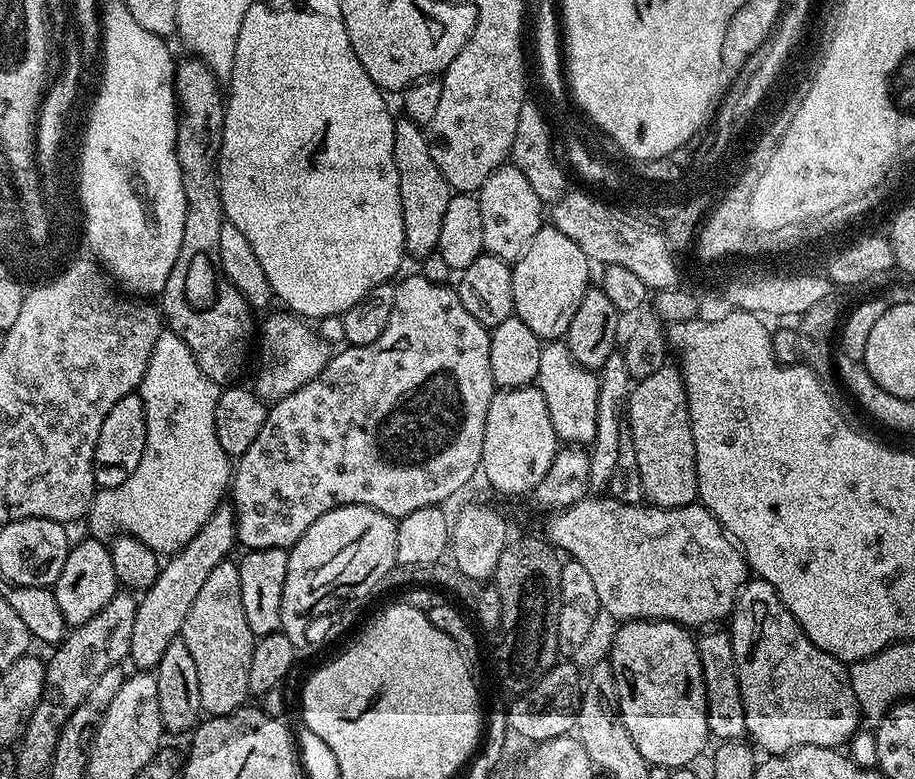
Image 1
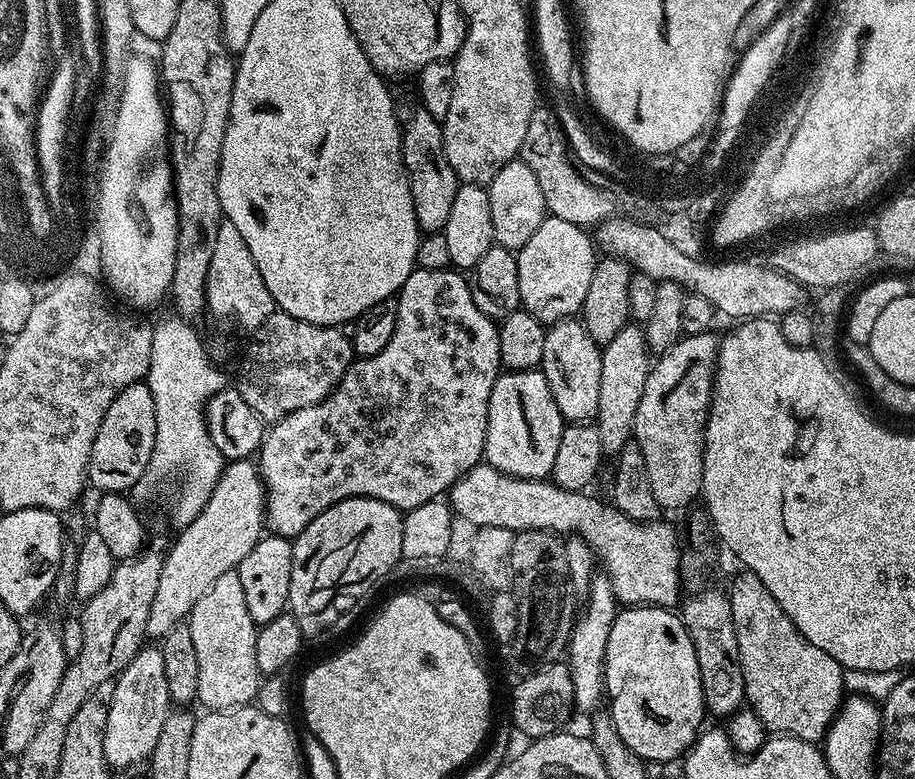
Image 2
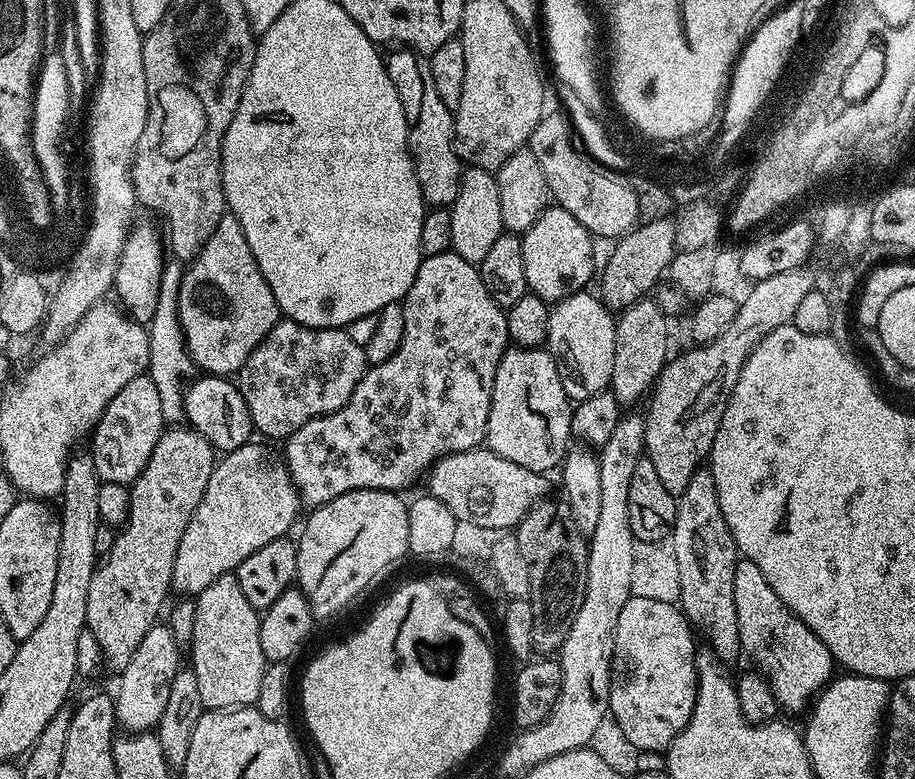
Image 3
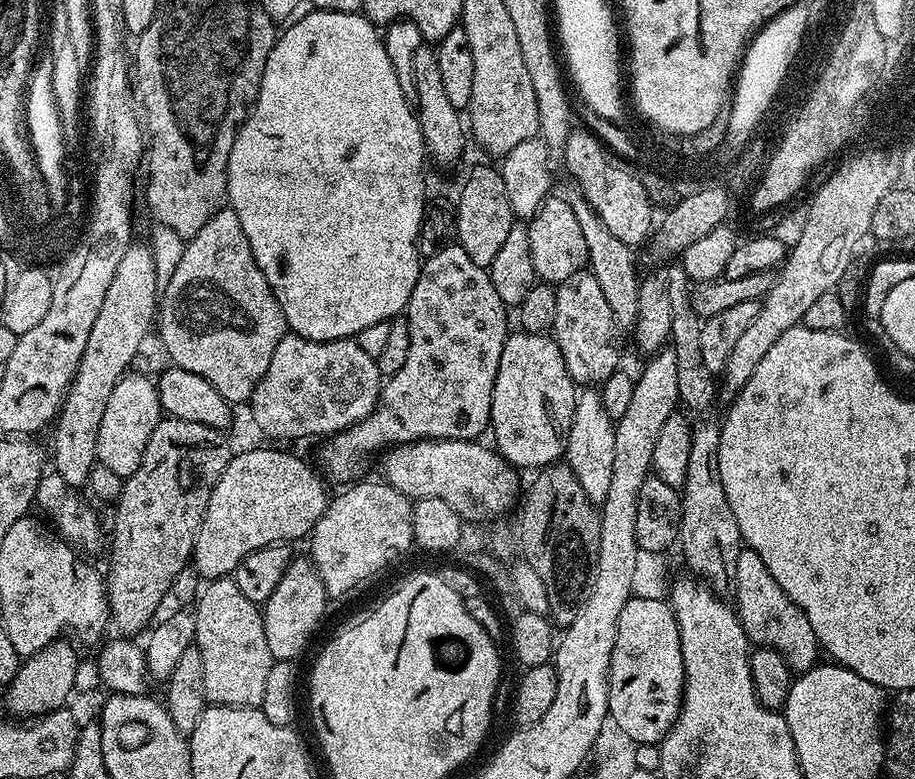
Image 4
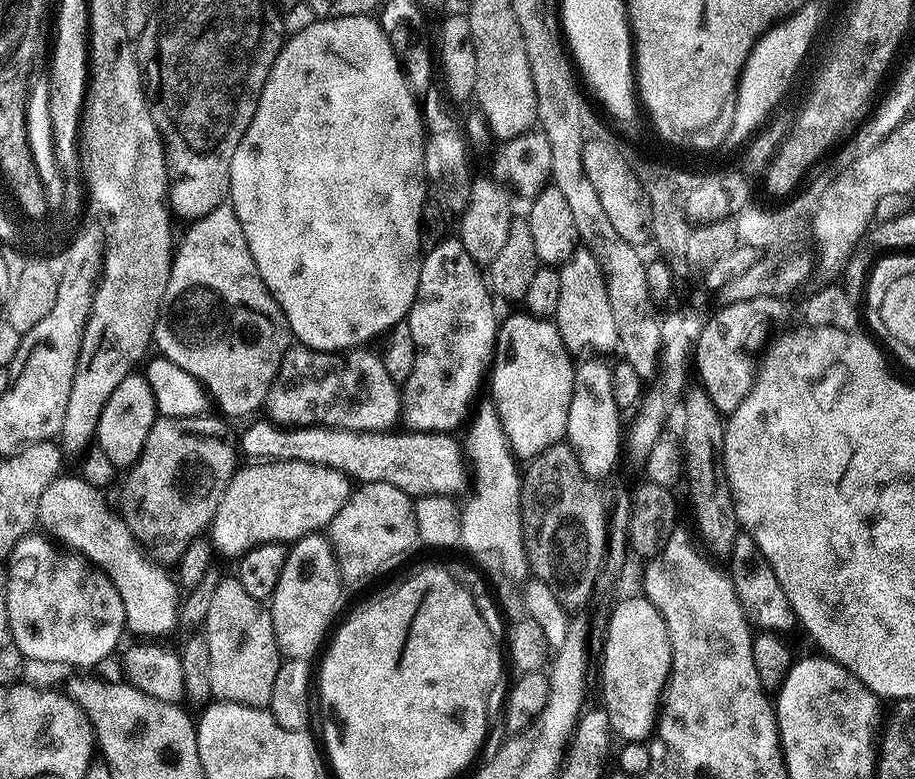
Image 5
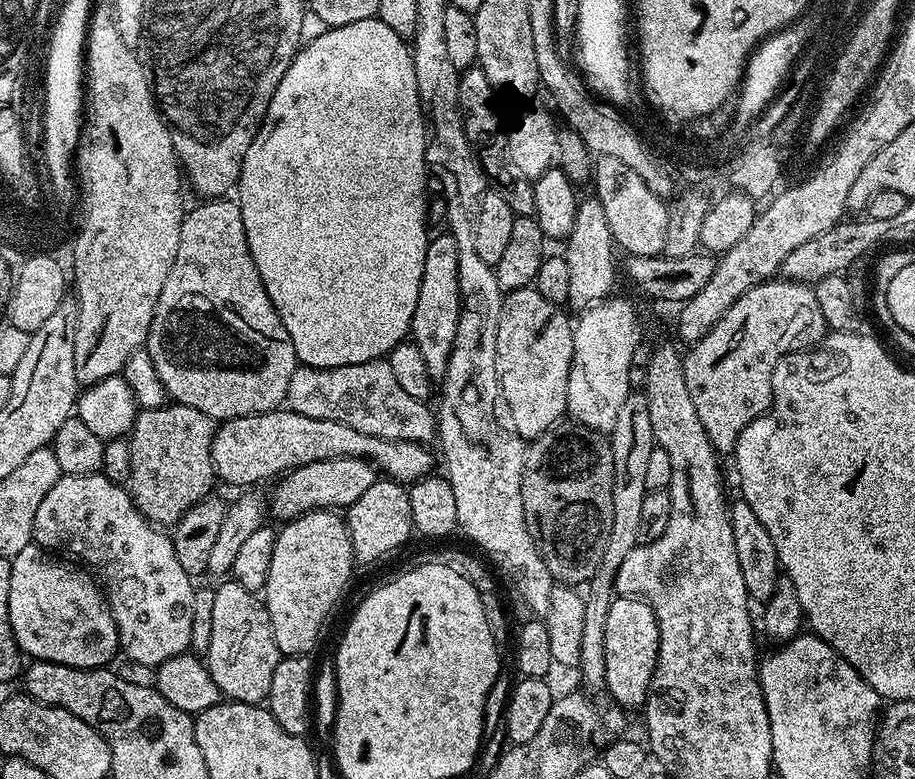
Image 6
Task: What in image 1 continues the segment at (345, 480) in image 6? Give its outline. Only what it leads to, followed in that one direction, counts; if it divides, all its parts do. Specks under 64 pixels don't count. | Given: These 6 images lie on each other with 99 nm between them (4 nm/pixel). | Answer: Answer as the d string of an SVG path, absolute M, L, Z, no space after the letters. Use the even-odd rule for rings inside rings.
M221 506L206 521L202 530L186 547L171 557L172 560L161 567L158 578L139 597L134 618L134 634L130 636L131 659L136 659L135 667L140 670L152 670L166 654L166 646L174 642L184 630L190 606L198 598L198 590L210 578L210 570L218 562L233 555L232 547L237 547L236 513L231 507Z

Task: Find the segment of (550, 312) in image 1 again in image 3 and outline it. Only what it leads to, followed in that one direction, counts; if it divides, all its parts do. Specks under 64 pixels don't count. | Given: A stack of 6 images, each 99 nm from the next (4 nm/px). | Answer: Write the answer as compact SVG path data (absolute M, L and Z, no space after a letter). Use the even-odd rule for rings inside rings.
M549 206L523 233L523 254L527 264L526 282L531 295L549 302L565 300L570 294L585 291L592 280L592 271L597 271L598 260L592 257L592 233L570 214L570 210Z

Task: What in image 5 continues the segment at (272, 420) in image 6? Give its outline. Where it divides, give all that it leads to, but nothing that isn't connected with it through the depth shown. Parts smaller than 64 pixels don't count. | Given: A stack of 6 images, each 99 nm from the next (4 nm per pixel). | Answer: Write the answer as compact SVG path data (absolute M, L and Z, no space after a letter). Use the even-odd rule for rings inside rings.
M261 418L261 420L253 419L248 429L240 436L240 446L238 444L239 451L245 452L248 455L247 459L252 462L267 462L269 460L297 460L298 462L310 462L311 464L317 464L318 466L326 466L327 468L337 468L338 471L344 473L345 476L351 478L353 481L360 484L369 484L370 482L386 482L390 486L398 486L398 490L402 490L410 497L429 496L432 493L436 493L439 496L455 497L456 492L465 491L466 488L466 457L461 441L457 439L455 435L446 432L414 432L411 430L385 430L382 432L359 432L358 430L350 430L349 428L328 428L324 424L311 424L309 428L298 428L295 426L281 426L274 421L267 418Z

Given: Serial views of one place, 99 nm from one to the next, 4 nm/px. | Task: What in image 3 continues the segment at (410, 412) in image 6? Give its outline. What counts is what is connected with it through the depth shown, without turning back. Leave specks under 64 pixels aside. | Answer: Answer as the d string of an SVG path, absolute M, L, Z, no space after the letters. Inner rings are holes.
M282 318L250 354L238 373L238 387L250 410L253 429L283 442L319 416L348 404L369 362L364 349L339 328L307 328Z

